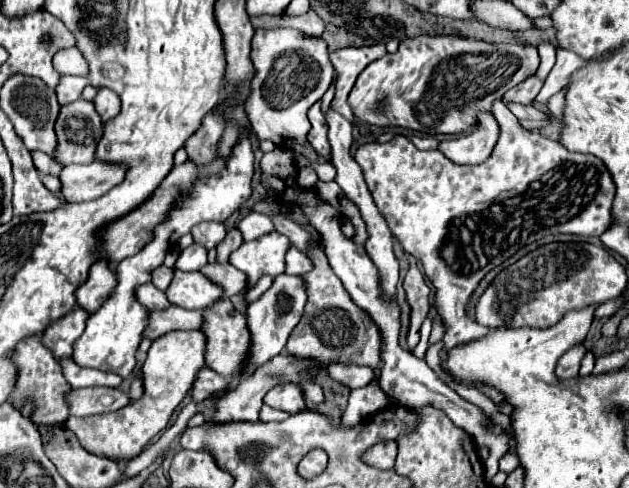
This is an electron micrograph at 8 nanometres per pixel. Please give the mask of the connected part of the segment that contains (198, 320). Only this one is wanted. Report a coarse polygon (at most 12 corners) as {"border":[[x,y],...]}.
{"border":[[170,306],[150,312],[144,336],[202,330],[202,314]]}

